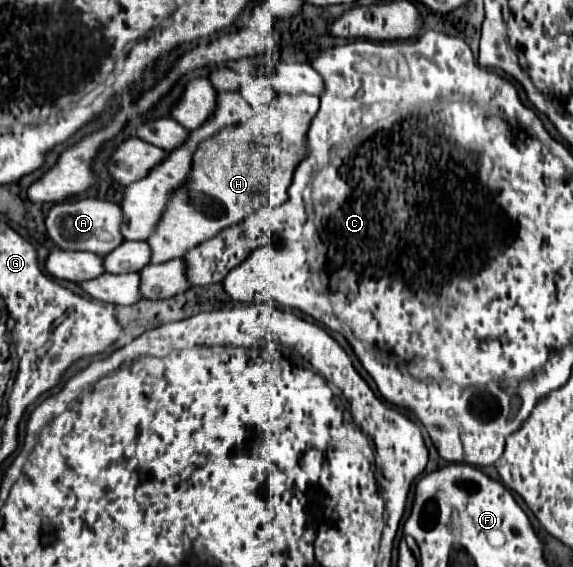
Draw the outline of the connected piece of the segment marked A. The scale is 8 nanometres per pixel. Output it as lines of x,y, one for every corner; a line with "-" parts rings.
98,198
66,200
54,204
46,214
48,234
58,248
74,250
74,252
94,252
98,256
110,254
114,248
118,248
124,242
120,226
122,226
122,208
118,204

